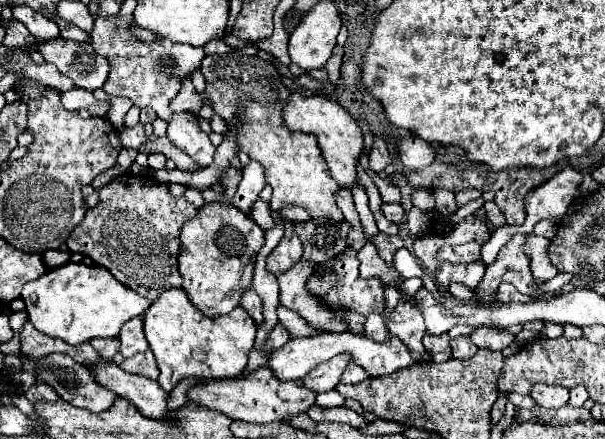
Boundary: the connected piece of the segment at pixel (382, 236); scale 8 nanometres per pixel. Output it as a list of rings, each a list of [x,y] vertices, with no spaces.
[[[378,233],[378,235],[374,235],[372,237],[372,243],[376,245],[376,249],[378,249],[378,253],[380,253],[380,257],[382,259],[392,259],[390,255],[396,251],[396,249],[399,249],[404,246],[403,240],[400,237],[388,237],[386,233]]]

